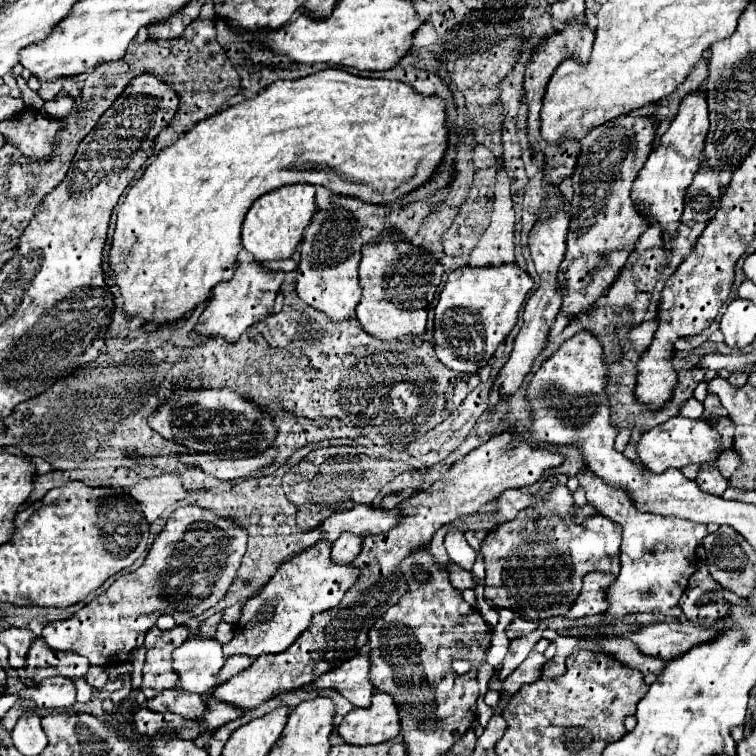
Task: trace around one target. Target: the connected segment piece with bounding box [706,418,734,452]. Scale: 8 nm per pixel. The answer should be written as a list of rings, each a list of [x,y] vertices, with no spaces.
[[[706,418],[708,424],[716,428],[716,432],[722,438],[722,452],[732,448],[732,438],[734,438],[734,422],[730,418]]]

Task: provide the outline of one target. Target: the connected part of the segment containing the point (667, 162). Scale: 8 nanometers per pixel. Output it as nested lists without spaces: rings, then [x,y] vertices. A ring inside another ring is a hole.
[[[694,90],[682,100],[676,118],[670,122],[670,128],[660,136],[658,146],[650,152],[646,164],[642,166],[632,184],[632,198],[640,212],[648,216],[650,222],[658,222],[668,236],[674,236],[680,224],[680,216],[684,210],[684,192],[690,186],[696,170],[700,168],[706,134],[708,134],[706,92]]]

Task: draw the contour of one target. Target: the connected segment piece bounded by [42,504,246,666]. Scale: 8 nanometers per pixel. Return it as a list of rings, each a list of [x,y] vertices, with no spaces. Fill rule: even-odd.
[[[198,504],[178,508],[156,536],[138,570],[120,576],[104,594],[96,596],[74,616],[48,622],[42,636],[52,650],[78,652],[96,666],[116,664],[120,662],[120,654],[130,654],[142,646],[140,628],[136,626],[138,616],[162,612],[174,616],[176,624],[186,624],[192,616],[200,616],[216,606],[226,596],[232,584],[232,570],[240,566],[244,552],[246,528],[238,524],[232,526],[232,518],[222,518],[214,510],[200,508]],[[216,524],[224,524],[224,528],[218,526],[218,548]]]

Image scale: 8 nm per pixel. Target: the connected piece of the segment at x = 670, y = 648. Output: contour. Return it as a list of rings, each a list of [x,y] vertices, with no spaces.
[[[656,622],[630,634],[630,640],[640,648],[642,654],[670,660],[696,644],[712,640],[716,634],[718,628],[714,626],[702,628],[702,626],[690,626],[682,622],[672,622],[672,624]]]

